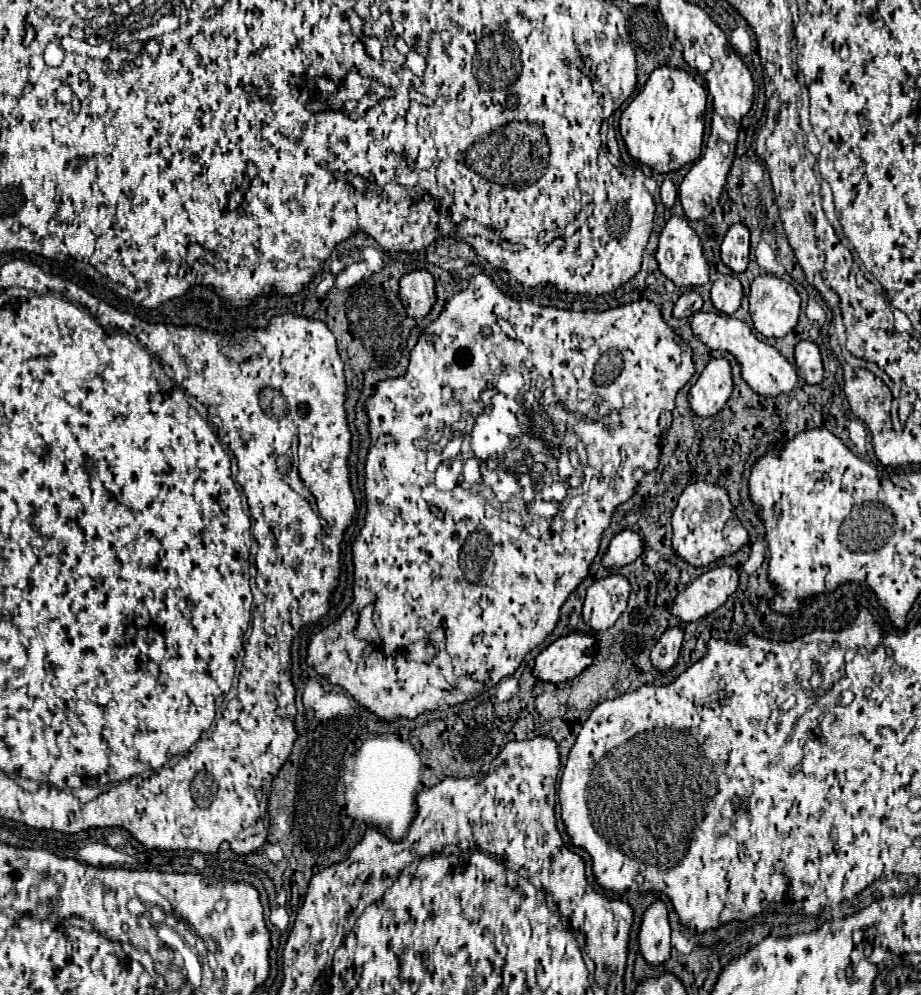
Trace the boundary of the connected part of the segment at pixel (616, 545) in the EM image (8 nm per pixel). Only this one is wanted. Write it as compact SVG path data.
M626 529L626 531L614 535L614 539L610 541L610 545L602 557L602 565L620 569L620 567L632 563L634 559L638 559L642 553L644 553L642 537L638 533Z

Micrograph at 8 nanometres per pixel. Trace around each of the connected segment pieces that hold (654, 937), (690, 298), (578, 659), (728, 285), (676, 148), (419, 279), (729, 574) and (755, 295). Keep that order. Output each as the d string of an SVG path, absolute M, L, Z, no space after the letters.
M654 901L642 915L640 931L638 931L638 945L642 957L652 963L660 965L670 957L670 925L668 925L668 911L662 901Z
M686 291L678 297L678 301L674 303L672 315L676 319L684 319L684 317L692 317L694 313L698 313L702 307L702 297L696 291Z
M568 633L536 657L532 675L546 683L570 681L592 663L596 651L598 647L592 635Z
M722 275L720 279L714 281L712 291L710 291L710 299L718 311L732 315L734 311L738 311L740 301L742 301L740 281L734 275Z
M658 67L646 81L644 89L622 111L620 135L628 155L656 173L672 173L696 161L702 151L704 137L706 91L684 69Z
M412 271L400 281L400 299L404 309L414 319L424 319L436 303L434 279L428 271Z
M714 567L696 577L684 591L676 595L670 605L670 613L684 623L698 621L720 605L736 591L738 573L732 567Z
M760 275L750 285L750 317L754 329L764 337L788 335L800 315L798 291L772 275Z

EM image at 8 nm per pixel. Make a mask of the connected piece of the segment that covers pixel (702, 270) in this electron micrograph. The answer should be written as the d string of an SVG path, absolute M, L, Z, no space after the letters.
M670 217L670 221L664 225L660 239L658 239L656 261L658 261L660 273L666 275L670 281L674 281L674 285L678 285L678 287L702 287L710 275L708 261L702 255L700 239L692 231L688 221L682 217Z

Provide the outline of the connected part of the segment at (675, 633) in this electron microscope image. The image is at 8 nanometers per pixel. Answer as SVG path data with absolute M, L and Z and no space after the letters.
M668 627L668 631L652 647L650 659L652 659L654 669L670 671L678 661L680 645L682 645L682 631L678 627Z

